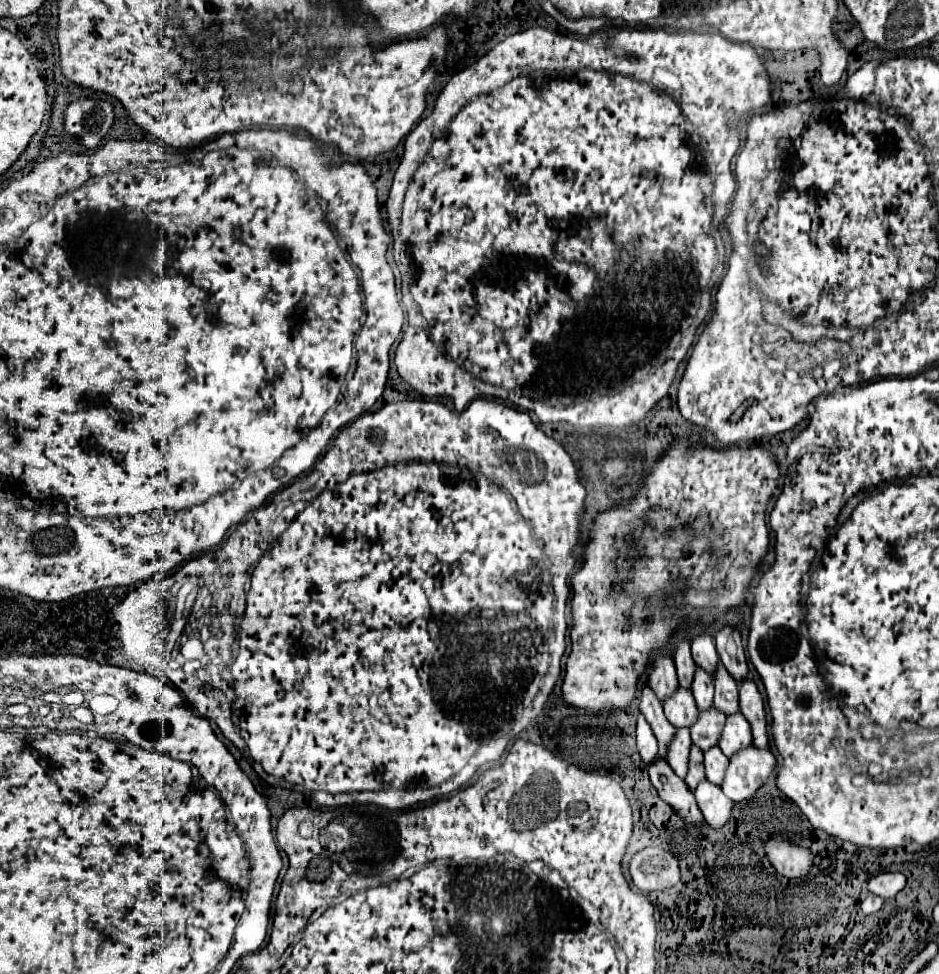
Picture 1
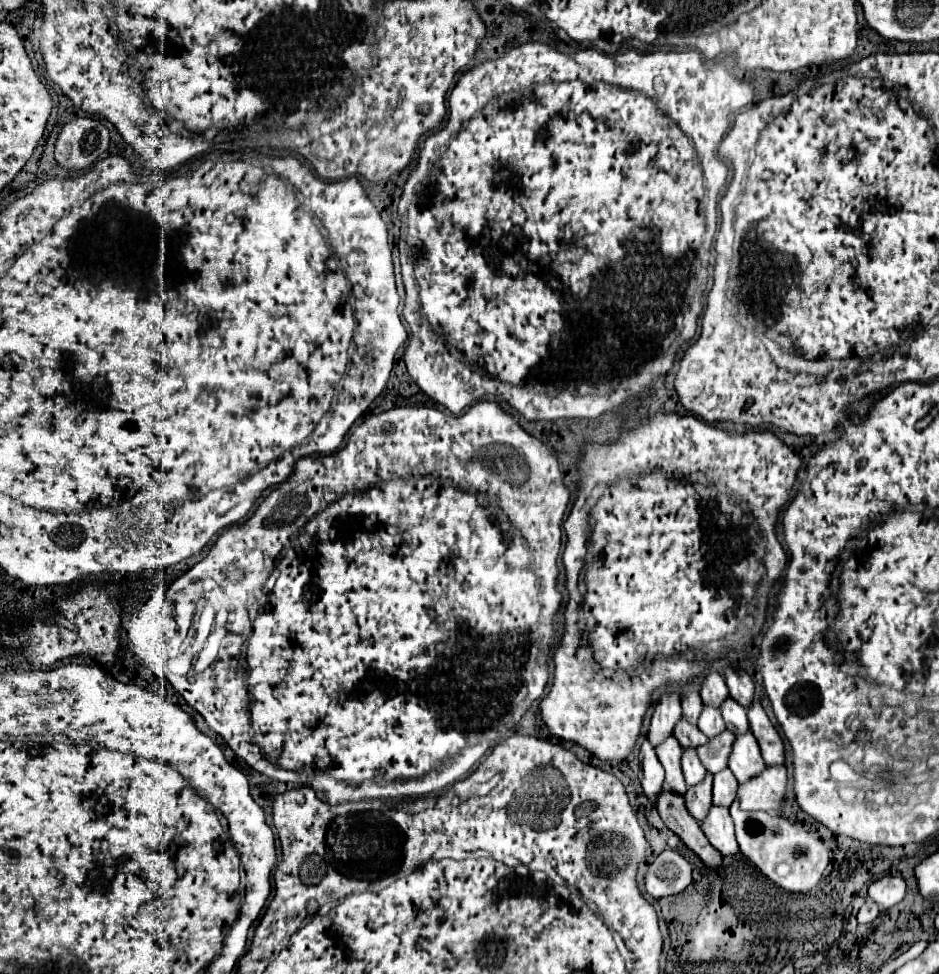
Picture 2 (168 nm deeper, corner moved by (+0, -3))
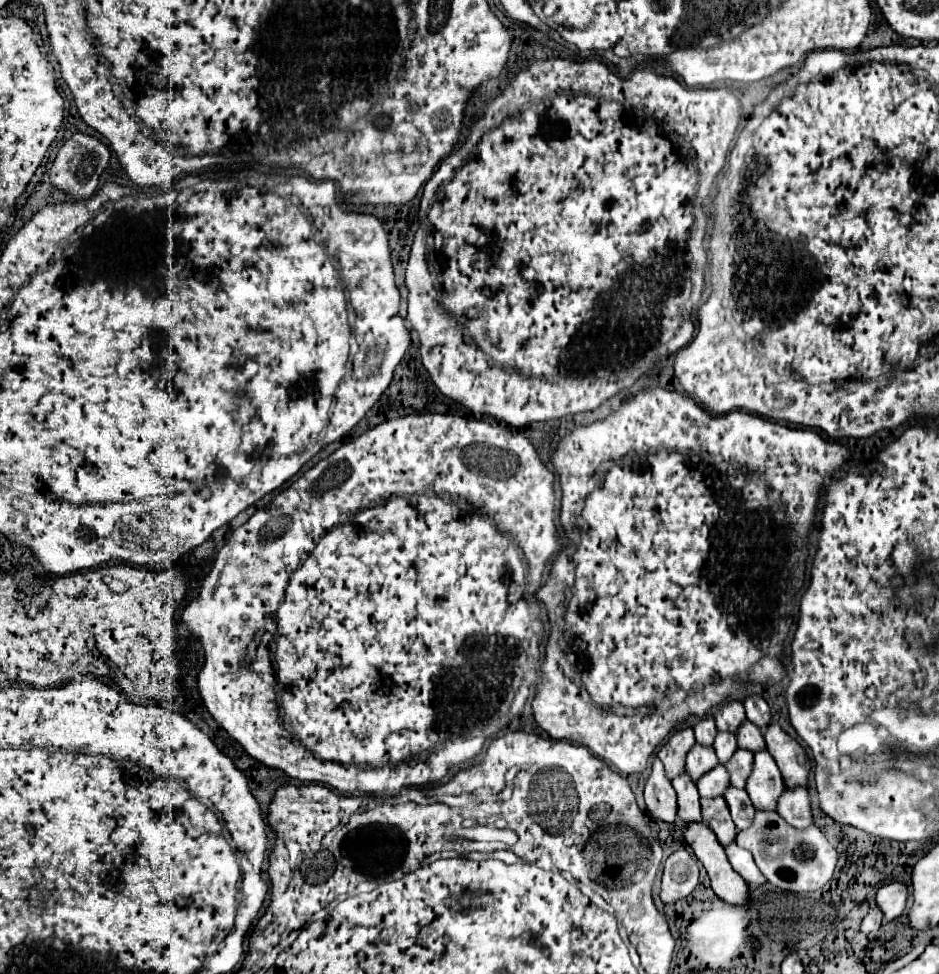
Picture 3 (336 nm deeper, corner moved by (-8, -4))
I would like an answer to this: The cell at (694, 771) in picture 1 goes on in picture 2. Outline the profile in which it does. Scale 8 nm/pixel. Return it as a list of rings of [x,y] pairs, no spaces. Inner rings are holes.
[[[706,772],[706,778],[698,786],[690,786],[686,790],[686,806],[688,806],[688,812],[698,822],[702,822],[710,804],[712,804],[712,774]]]

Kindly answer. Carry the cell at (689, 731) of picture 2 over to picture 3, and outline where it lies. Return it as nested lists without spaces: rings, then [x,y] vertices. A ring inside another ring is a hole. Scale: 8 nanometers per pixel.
[[[698,743],[692,747],[692,751],[686,759],[686,771],[694,783],[698,783],[698,779],[706,771],[712,771],[716,765],[718,765],[718,757],[714,755],[714,747],[702,747]]]

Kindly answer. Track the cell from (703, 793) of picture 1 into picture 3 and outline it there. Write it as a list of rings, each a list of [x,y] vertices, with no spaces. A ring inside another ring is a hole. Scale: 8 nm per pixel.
[[[736,843],[728,845],[726,847],[726,855],[728,855],[728,861],[732,863],[734,871],[740,873],[740,877],[752,885],[752,887],[758,887],[758,885],[764,885],[766,883],[766,877],[758,871],[754,859],[750,857],[750,851],[744,851],[740,849]]]

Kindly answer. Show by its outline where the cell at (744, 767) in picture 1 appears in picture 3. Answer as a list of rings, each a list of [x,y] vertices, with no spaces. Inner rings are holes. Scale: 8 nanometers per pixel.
[[[806,787],[786,789],[784,795],[778,799],[778,815],[796,829],[804,829],[804,827],[812,825],[814,819],[812,819],[810,795],[808,795]]]

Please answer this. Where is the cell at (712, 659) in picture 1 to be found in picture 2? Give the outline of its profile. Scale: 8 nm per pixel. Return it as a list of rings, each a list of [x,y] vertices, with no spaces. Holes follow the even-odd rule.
[[[708,670],[706,676],[702,678],[702,686],[700,686],[702,702],[718,708],[722,704],[722,700],[726,698],[726,694],[728,694],[728,686],[726,686],[722,674],[718,674],[716,670]]]

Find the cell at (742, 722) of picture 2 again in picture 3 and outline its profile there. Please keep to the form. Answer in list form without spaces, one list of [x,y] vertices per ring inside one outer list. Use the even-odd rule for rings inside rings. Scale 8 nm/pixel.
[[[744,721],[736,733],[736,739],[738,739],[738,747],[742,749],[748,749],[752,753],[758,753],[762,749],[766,749],[764,745],[764,737],[762,737],[762,731],[750,723],[750,721]]]

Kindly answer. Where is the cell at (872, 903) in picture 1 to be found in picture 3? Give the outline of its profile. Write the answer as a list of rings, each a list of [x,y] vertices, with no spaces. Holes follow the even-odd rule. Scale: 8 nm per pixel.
[[[872,907],[870,913],[864,917],[860,929],[862,929],[864,933],[872,933],[872,931],[878,931],[880,925],[882,925],[882,913],[880,913],[878,907]]]

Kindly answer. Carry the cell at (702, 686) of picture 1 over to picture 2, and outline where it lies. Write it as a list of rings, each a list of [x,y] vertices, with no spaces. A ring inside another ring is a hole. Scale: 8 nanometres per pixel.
[[[704,704],[704,708],[702,708],[702,714],[700,714],[700,718],[698,718],[698,728],[706,734],[706,736],[716,736],[716,734],[720,734],[726,726],[724,726],[724,720],[722,720],[722,716],[720,716],[720,710],[718,708],[714,708],[714,706],[706,706]]]

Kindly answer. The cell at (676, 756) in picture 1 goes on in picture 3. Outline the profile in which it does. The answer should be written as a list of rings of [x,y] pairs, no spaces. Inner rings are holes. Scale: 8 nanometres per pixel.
[[[718,765],[714,771],[708,771],[698,781],[700,797],[722,797],[726,793],[726,787],[730,787],[730,775],[724,765]]]

